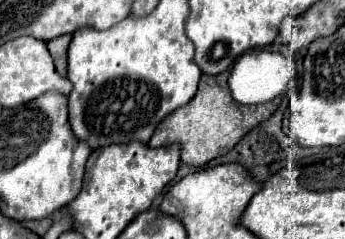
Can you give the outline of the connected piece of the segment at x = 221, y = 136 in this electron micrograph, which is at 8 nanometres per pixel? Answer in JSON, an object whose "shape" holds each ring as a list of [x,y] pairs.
{"shape":[[[224,71],[220,75],[202,75],[196,97],[188,105],[170,113],[156,127],[156,133],[152,135],[148,147],[154,149],[154,147],[178,143],[180,159],[184,165],[204,167],[212,159],[228,153],[234,145],[238,145],[242,141],[242,137],[246,133],[250,133],[254,127],[258,127],[262,121],[266,121],[276,111],[276,107],[278,107],[278,99],[264,103],[264,105],[254,105],[254,107],[236,103],[228,89],[228,71]]]}

